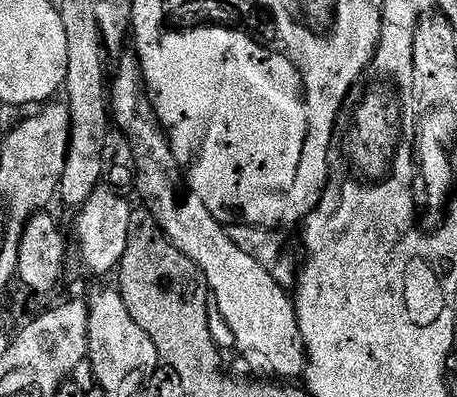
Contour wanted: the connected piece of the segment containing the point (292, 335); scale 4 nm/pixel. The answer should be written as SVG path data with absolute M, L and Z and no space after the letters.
M127 53L122 56L123 60L115 67L115 76L114 73L110 76L109 79L109 114L113 120L114 126L118 130L122 131L123 135L129 141L129 149L133 149L133 161L135 162L135 186L134 190L139 191L139 195L143 198L142 206L149 213L153 213L153 217L157 221L157 225L160 229L163 230L164 235L167 236L167 239L173 244L177 250L181 253L185 253L185 257L189 257L197 266L199 266L200 271L203 272L203 278L207 285L207 290L209 292L210 298L213 300L214 306L215 303L219 306L219 315L221 318L227 322L227 327L229 330L235 334L235 341L239 345L240 349L244 351L245 354L249 355L253 359L260 359L269 370L272 371L272 376L278 377L283 381L295 381L295 379L304 374L307 369L307 344L303 341L303 334L299 328L299 318L295 312L295 305L292 299L292 296L288 294L284 287L277 285L277 281L273 281L271 274L262 267L262 265L254 259L249 253L245 253L245 249L237 249L237 245L233 245L233 241L229 237L227 232L227 227L224 224L219 223L213 217L213 213L209 213L209 209L205 209L205 205L201 201L201 197L197 197L189 190L180 165L177 160L173 157L173 149L171 148L171 140L168 139L166 131L163 130L163 125L160 123L157 113L153 108L151 108L151 97L147 94L146 87L143 86L143 70L139 64L138 58L134 54Z

